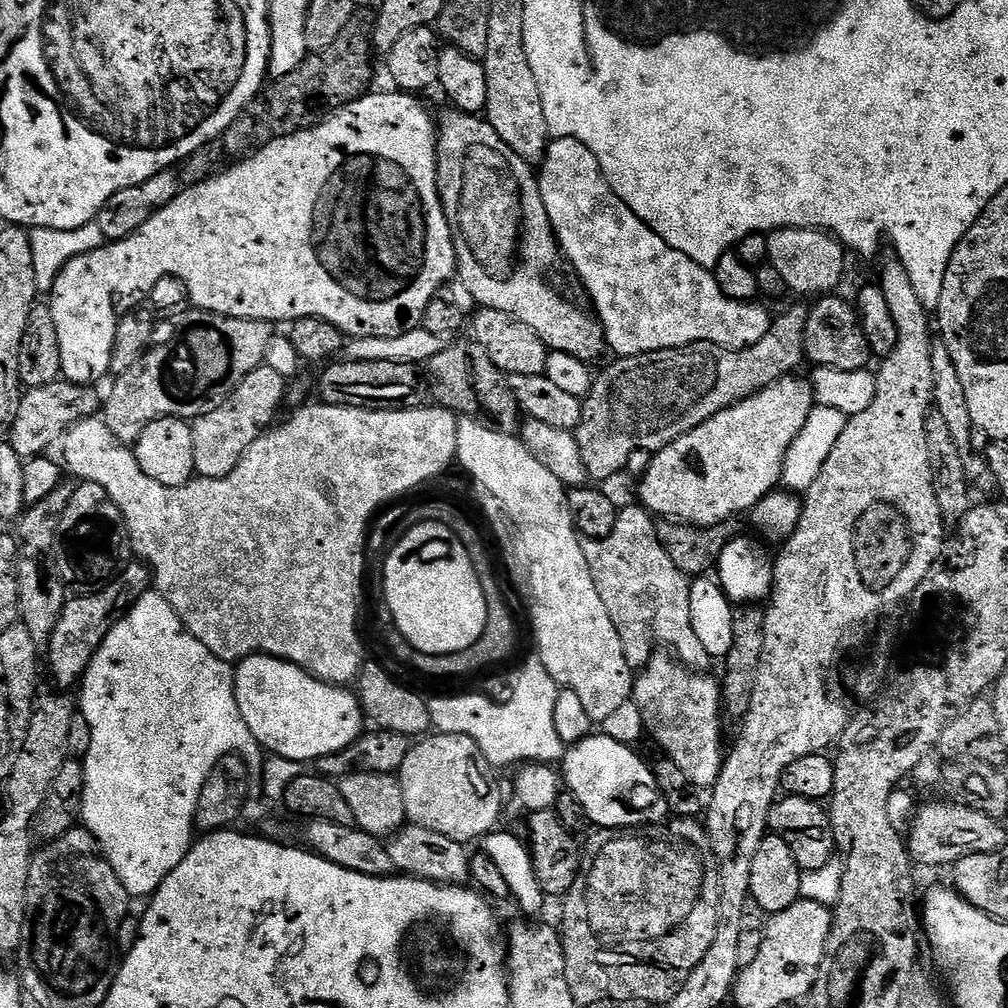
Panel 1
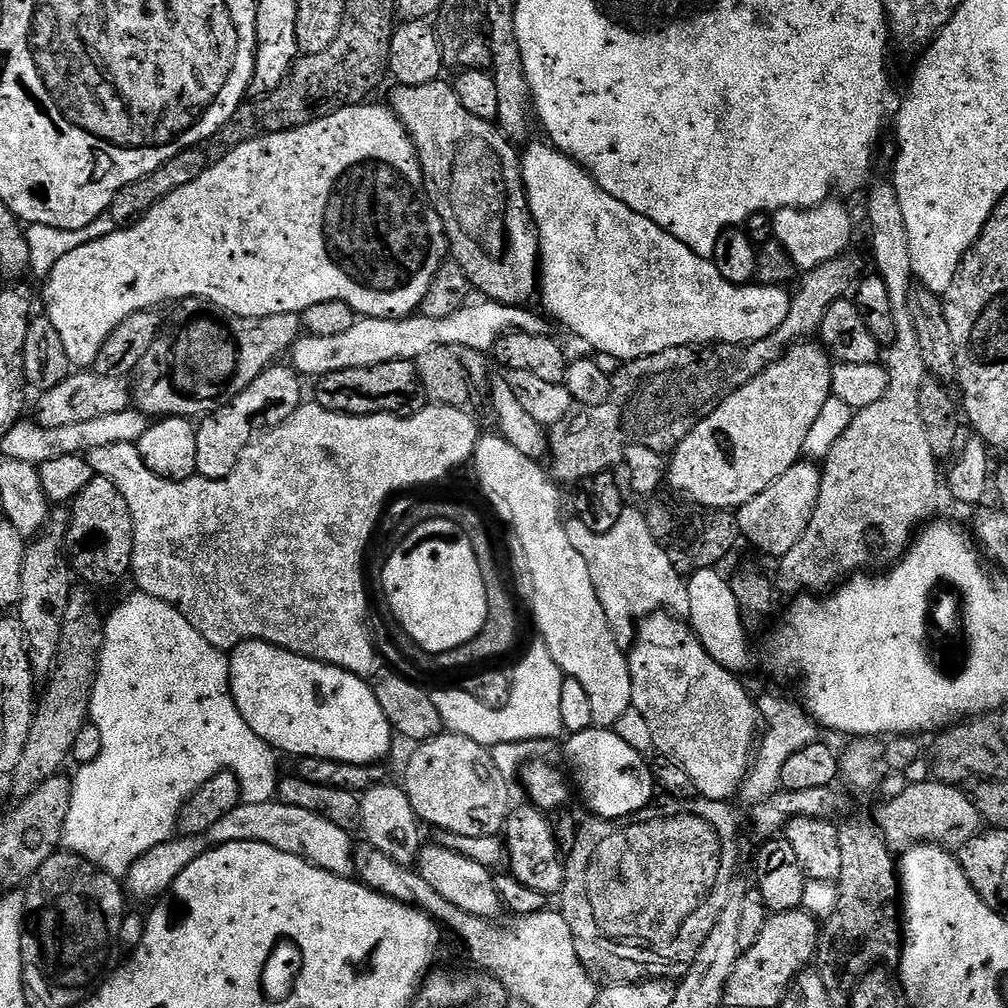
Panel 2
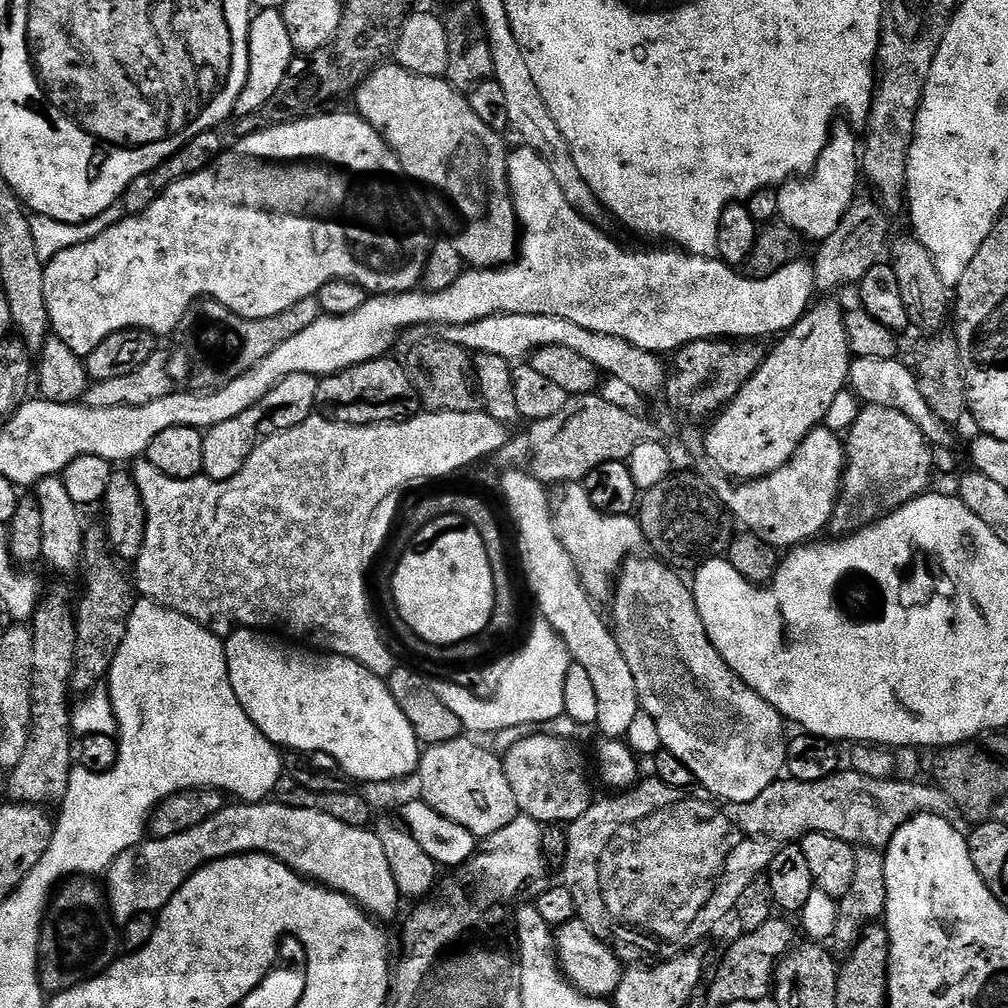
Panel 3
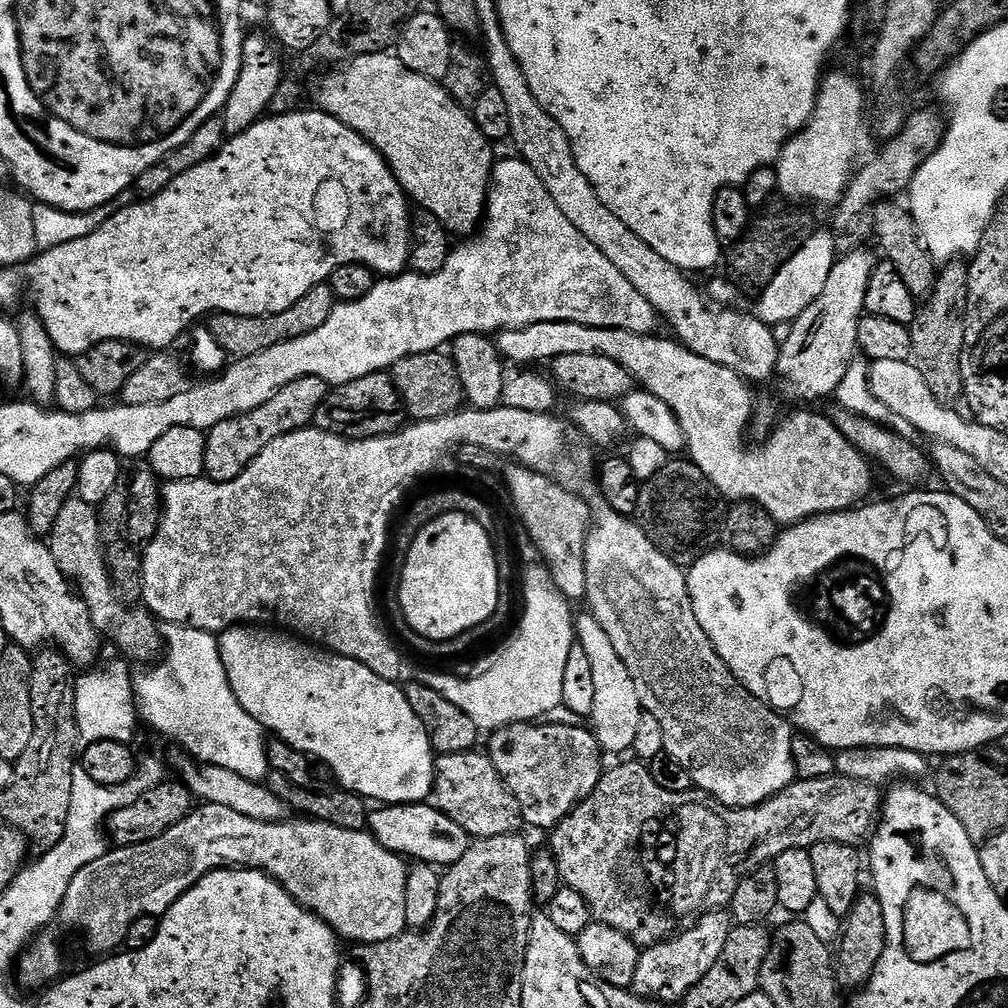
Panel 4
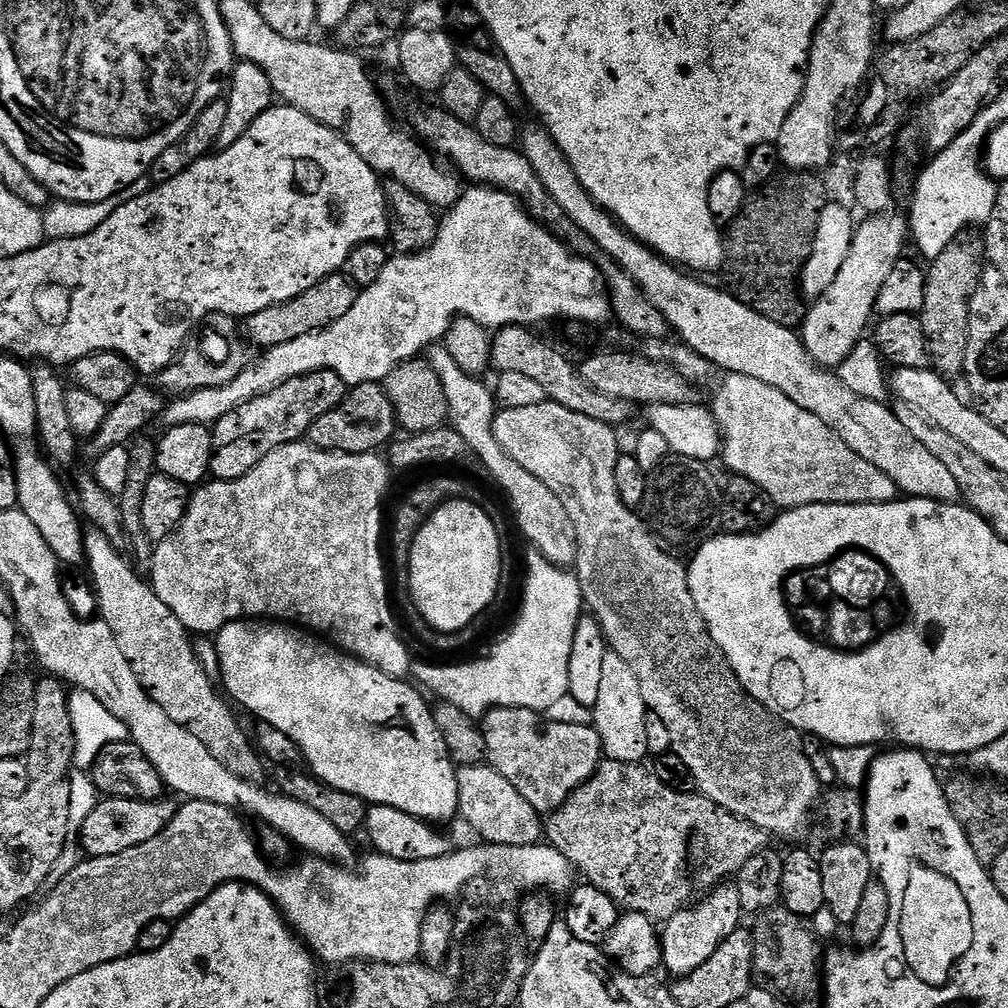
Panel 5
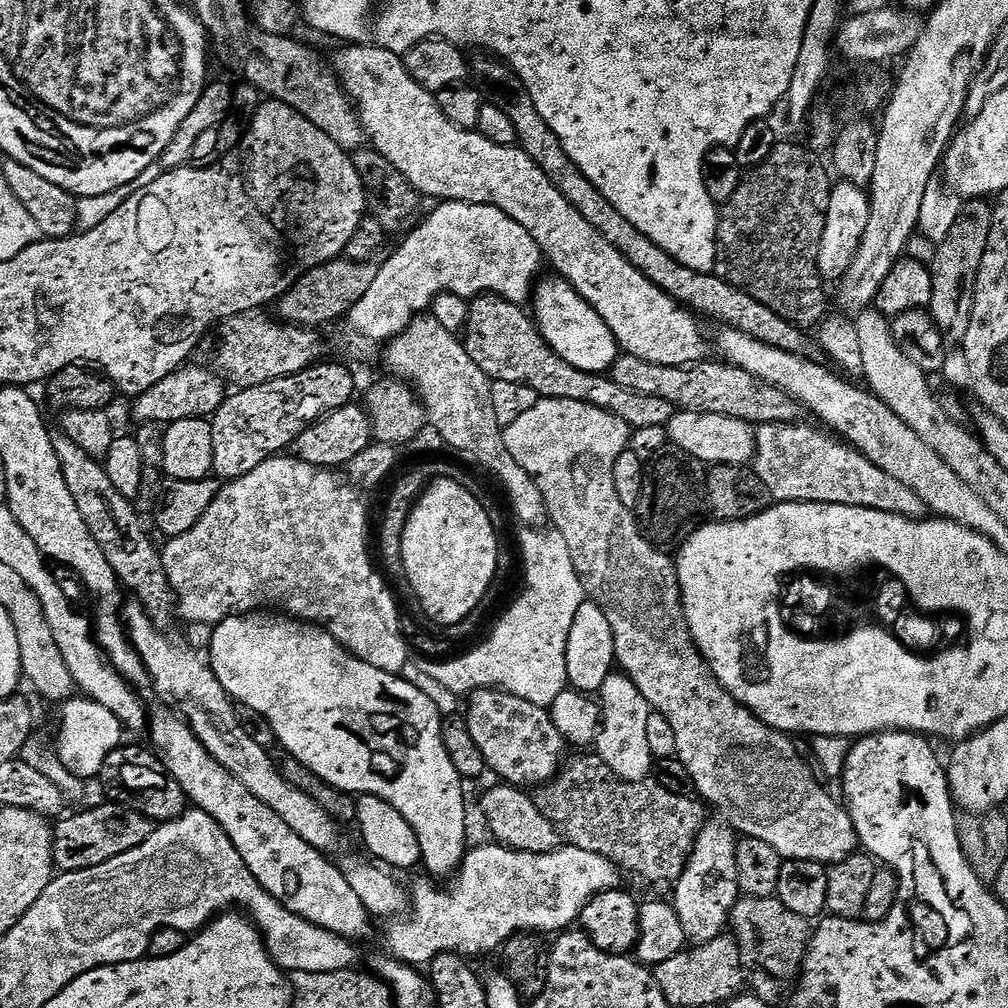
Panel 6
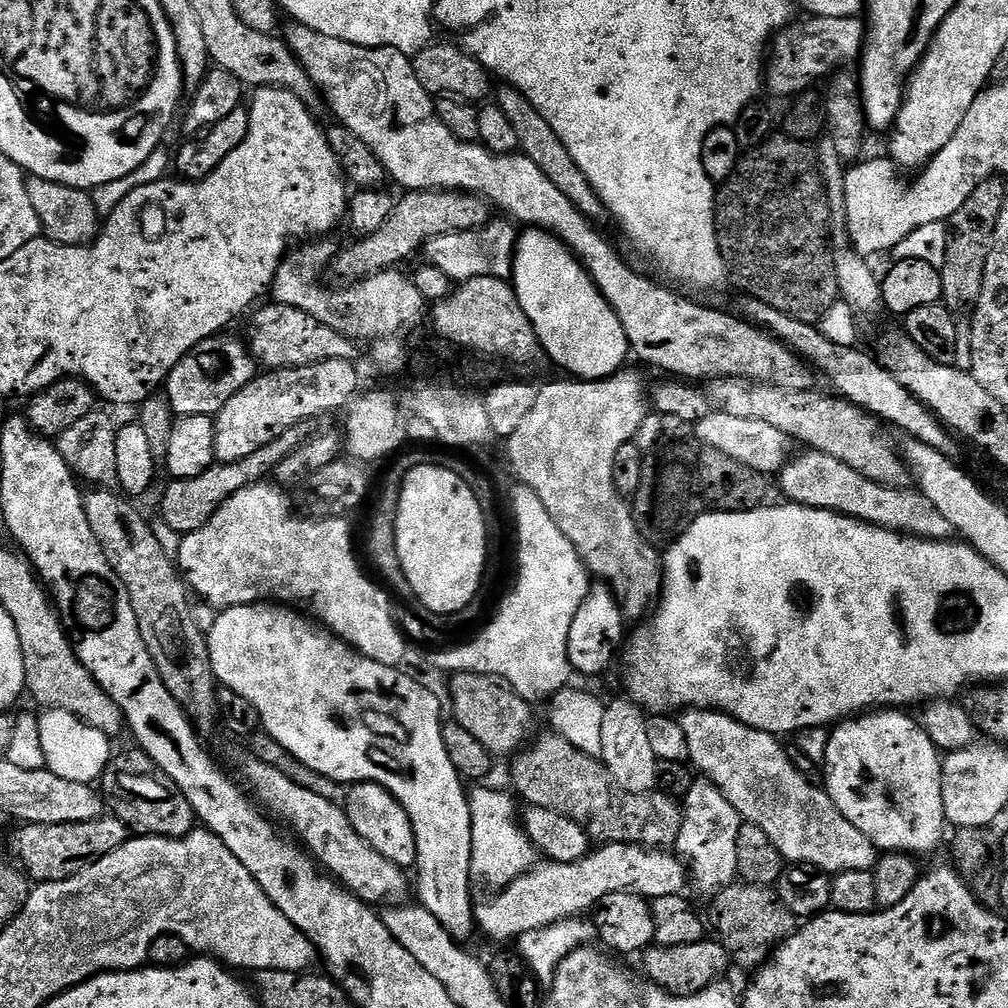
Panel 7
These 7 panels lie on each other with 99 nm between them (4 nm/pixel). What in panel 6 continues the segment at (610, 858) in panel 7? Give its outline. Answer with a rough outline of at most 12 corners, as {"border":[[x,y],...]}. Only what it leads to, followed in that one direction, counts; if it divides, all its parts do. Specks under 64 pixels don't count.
{"border":[[487,842],[452,889],[410,888],[397,960],[560,934],[622,873],[602,854]]}

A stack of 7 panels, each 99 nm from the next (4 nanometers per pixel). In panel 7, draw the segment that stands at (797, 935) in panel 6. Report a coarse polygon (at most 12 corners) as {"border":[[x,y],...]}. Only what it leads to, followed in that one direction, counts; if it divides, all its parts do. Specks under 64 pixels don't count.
{"border":[[737,882],[706,920],[731,963],[759,969],[794,931],[771,887]]}

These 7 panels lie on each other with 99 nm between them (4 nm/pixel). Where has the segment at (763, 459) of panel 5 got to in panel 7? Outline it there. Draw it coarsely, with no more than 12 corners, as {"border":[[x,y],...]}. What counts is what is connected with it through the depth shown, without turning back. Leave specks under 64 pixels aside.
{"border":[[811,450],[778,473],[785,501],[922,540],[950,522],[891,488]]}

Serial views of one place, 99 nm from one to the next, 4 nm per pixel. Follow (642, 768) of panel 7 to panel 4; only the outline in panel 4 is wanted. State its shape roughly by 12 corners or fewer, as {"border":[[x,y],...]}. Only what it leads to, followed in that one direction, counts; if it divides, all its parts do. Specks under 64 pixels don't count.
{"border":[[591,614],[578,646],[594,670],[590,731],[601,749],[631,753],[646,715],[626,662]]}

